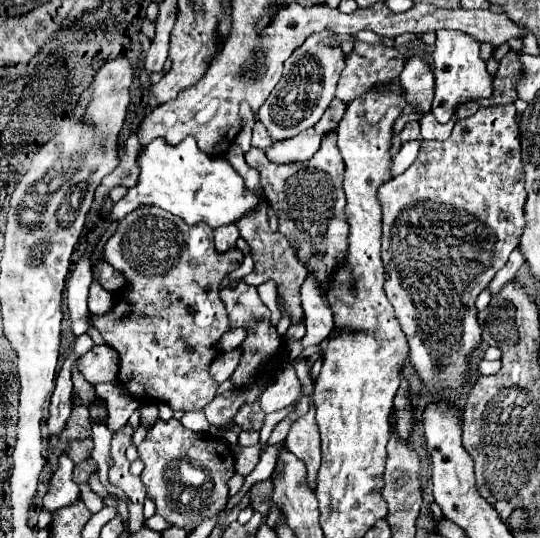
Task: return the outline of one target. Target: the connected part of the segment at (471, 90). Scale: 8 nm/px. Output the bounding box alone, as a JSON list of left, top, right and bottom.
[432,31,492,123]

